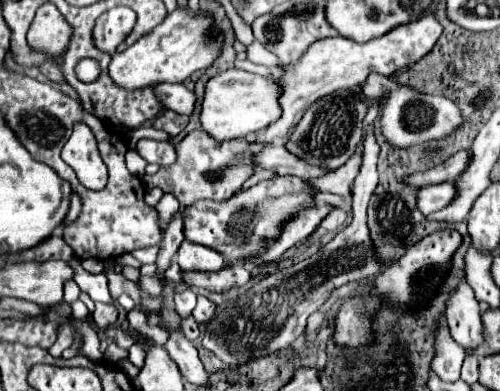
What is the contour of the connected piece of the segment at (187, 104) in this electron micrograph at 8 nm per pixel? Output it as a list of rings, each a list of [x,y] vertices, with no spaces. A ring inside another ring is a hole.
[[[161,83],[161,87],[157,87],[157,95],[161,95],[165,107],[175,113],[191,115],[195,111],[197,97],[183,83]]]

